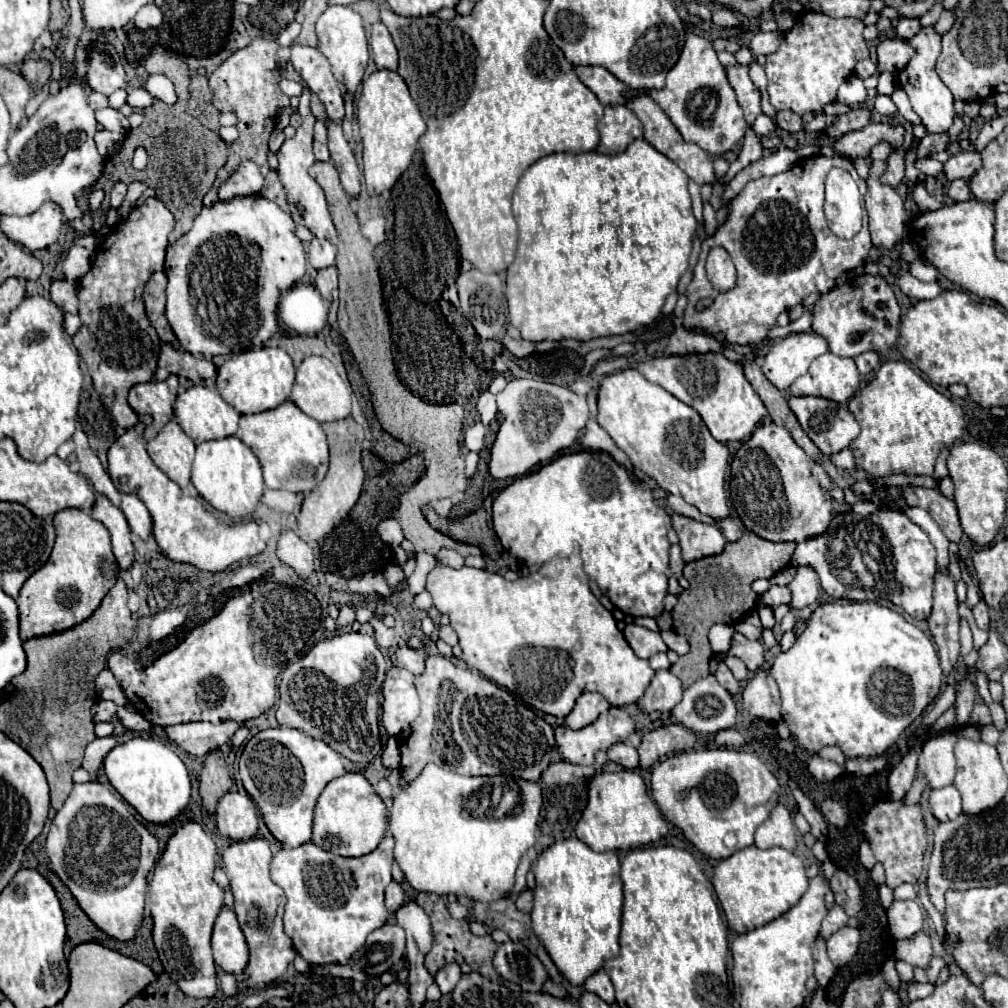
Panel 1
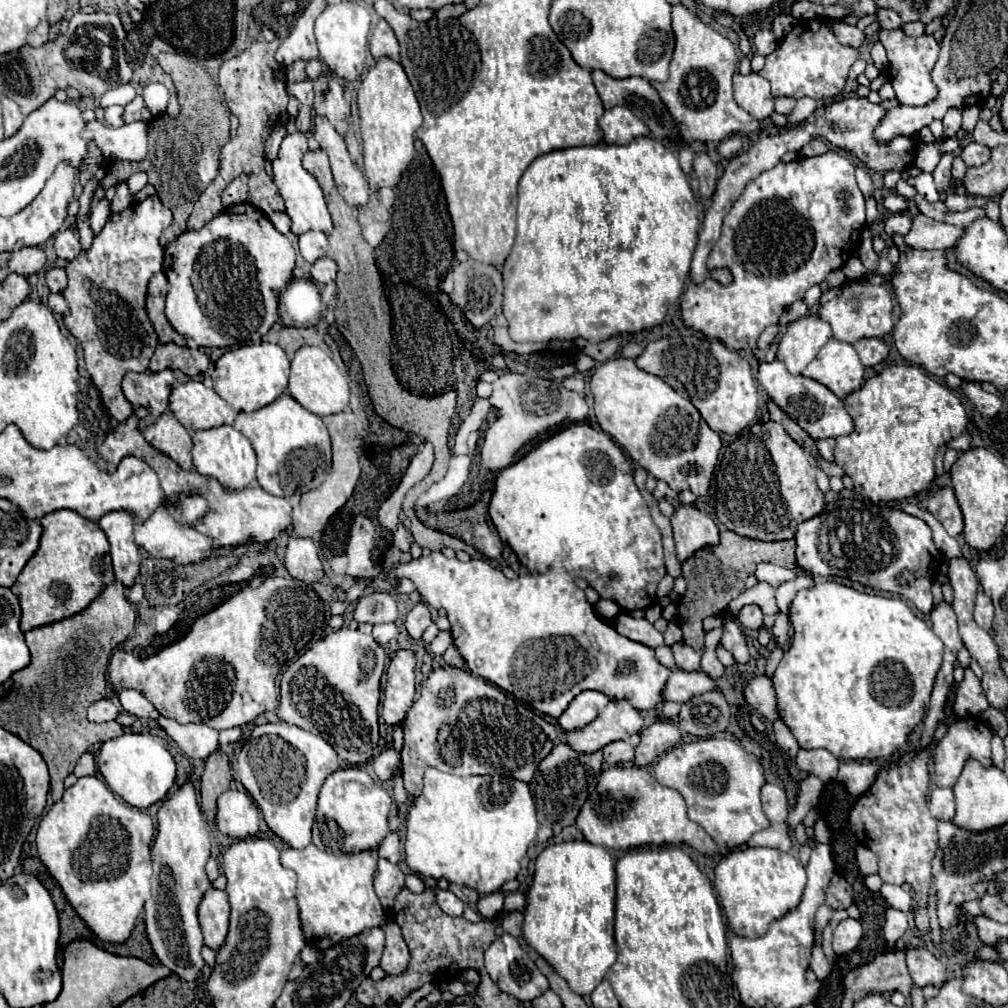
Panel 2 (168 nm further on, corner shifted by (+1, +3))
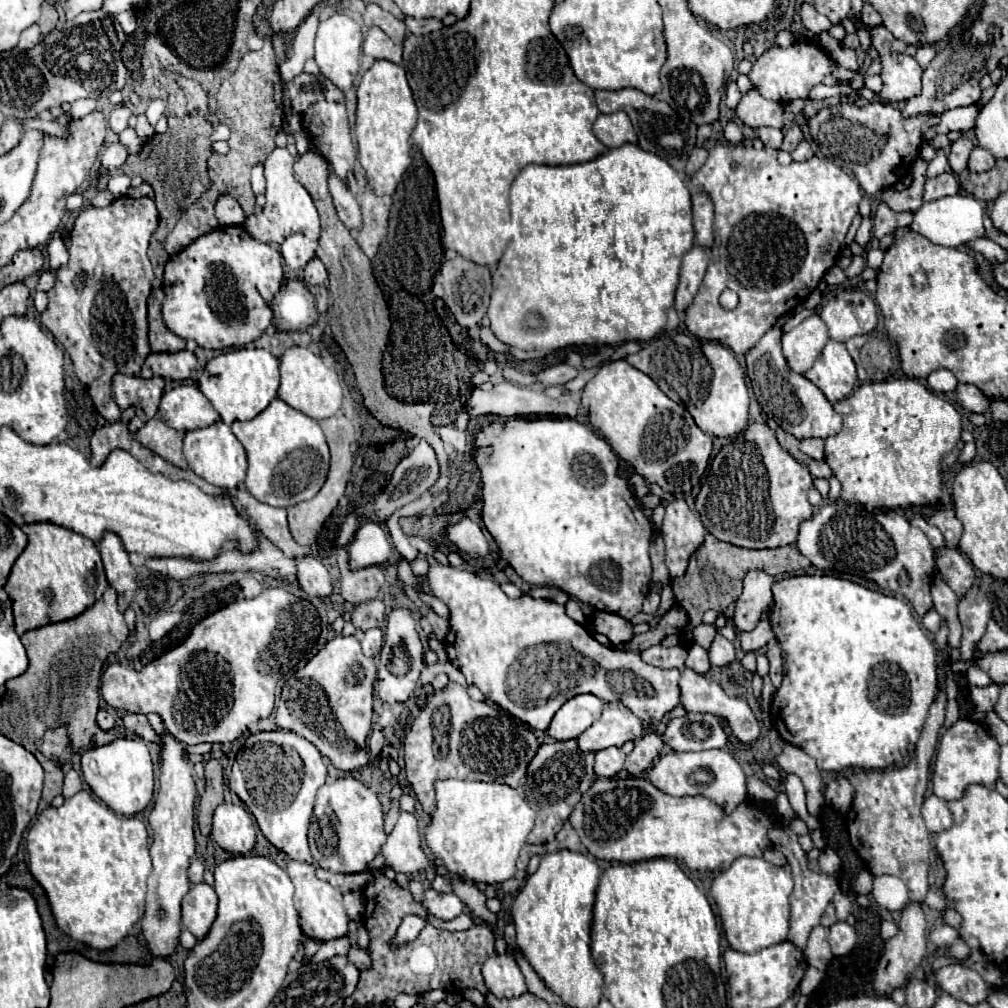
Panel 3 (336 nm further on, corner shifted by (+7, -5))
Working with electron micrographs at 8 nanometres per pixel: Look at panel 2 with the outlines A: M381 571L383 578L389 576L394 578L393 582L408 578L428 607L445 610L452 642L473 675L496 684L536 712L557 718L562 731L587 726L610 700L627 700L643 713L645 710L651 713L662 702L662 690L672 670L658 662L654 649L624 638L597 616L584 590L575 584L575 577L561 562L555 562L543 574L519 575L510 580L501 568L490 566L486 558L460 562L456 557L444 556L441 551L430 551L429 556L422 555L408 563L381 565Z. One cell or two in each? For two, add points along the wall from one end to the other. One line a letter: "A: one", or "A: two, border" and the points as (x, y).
A: two, border (610, 699), (600, 691), (585, 689), (568, 704), (558, 716), (558, 719)

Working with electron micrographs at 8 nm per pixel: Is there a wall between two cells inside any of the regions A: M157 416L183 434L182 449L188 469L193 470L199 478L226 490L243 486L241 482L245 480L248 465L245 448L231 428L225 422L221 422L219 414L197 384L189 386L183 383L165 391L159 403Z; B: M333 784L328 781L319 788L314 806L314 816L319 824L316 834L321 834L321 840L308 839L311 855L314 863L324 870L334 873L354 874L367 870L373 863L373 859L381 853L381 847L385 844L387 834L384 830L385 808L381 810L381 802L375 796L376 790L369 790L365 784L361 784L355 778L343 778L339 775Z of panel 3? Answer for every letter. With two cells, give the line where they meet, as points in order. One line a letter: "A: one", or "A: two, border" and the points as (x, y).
A: two, border (219, 419), (204, 427), (187, 430), (182, 433)
B: one

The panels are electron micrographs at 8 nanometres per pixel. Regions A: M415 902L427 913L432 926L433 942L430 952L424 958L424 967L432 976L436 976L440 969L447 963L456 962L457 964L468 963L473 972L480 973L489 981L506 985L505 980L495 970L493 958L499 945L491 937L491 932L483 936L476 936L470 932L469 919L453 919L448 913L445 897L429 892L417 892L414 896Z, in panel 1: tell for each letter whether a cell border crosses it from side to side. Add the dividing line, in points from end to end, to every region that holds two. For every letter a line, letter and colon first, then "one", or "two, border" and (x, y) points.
A: one

